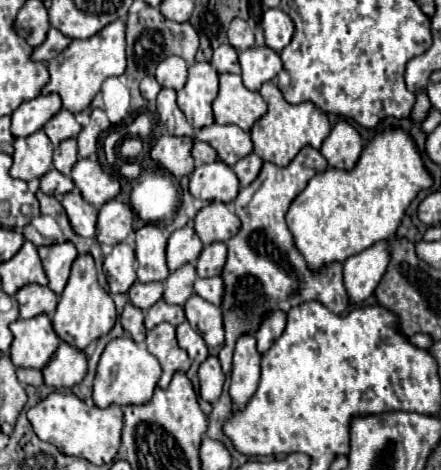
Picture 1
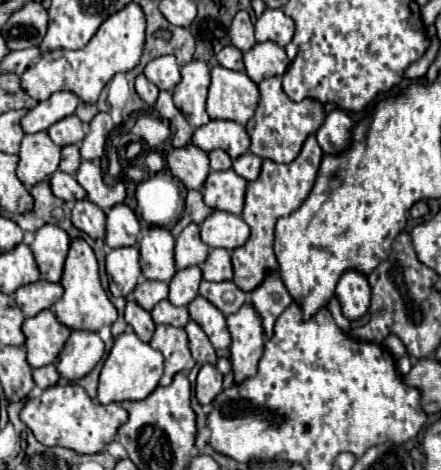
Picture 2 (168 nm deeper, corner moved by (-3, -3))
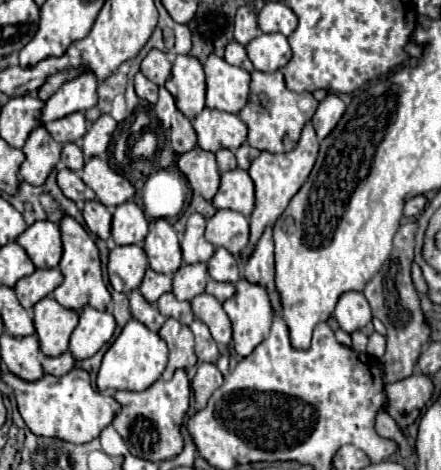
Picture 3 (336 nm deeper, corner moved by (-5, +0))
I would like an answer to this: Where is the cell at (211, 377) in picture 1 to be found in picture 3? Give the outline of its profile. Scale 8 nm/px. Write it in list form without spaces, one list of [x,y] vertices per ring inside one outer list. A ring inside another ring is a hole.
[[[199,363],[197,365],[197,375],[193,377],[191,381],[191,387],[193,387],[193,395],[195,395],[195,401],[205,407],[209,397],[213,395],[215,389],[219,389],[223,385],[223,375],[221,371],[217,369],[215,363]]]

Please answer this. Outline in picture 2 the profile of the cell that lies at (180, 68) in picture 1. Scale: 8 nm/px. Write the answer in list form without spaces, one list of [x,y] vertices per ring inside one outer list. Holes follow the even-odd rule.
[[[159,56],[159,58],[151,60],[145,66],[143,74],[159,90],[173,90],[181,80],[181,72],[179,72],[179,64],[177,64],[175,56]]]

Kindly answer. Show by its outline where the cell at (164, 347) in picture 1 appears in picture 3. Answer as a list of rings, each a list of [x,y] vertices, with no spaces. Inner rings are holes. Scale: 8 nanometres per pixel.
[[[167,319],[159,329],[159,335],[169,347],[169,363],[161,375],[165,381],[171,379],[177,369],[187,369],[197,363],[197,357],[193,353],[193,333],[187,325],[181,325],[175,319]]]

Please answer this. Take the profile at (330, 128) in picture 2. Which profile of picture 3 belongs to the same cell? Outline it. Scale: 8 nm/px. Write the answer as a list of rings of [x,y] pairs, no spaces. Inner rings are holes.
[[[329,93],[319,103],[317,113],[313,115],[313,125],[315,125],[319,141],[323,141],[337,127],[339,119],[343,117],[343,113],[345,113],[345,103],[335,93]]]

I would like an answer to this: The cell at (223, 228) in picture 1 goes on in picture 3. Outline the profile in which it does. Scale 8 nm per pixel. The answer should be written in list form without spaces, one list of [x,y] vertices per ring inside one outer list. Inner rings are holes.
[[[219,209],[207,221],[205,239],[215,247],[225,247],[233,255],[239,255],[249,241],[249,221],[233,209]]]

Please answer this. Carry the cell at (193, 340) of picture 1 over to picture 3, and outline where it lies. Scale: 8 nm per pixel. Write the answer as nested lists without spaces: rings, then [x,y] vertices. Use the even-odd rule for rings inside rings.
[[[195,319],[189,327],[195,335],[195,355],[199,357],[199,361],[215,363],[219,359],[219,349],[217,349],[217,343],[213,341],[213,337],[211,337],[207,325],[203,321]]]

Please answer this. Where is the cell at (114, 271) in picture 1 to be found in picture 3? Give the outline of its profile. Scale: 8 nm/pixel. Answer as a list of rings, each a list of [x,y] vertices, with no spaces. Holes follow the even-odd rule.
[[[139,245],[115,247],[109,253],[109,281],[115,291],[131,293],[143,281],[147,271],[147,255]]]

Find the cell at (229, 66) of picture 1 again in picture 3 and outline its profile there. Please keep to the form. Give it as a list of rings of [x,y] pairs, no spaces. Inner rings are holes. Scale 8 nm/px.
[[[231,41],[231,43],[225,47],[225,61],[231,63],[231,65],[241,67],[241,69],[245,69],[245,71],[253,71],[253,65],[251,65],[251,61],[249,61],[249,57],[247,57],[245,47],[243,47],[241,43],[237,43],[237,41]]]

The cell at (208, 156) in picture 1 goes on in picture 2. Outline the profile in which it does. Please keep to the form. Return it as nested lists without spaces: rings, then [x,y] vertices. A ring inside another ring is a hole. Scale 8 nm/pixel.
[[[213,150],[209,152],[209,160],[211,160],[211,168],[213,170],[229,170],[233,160],[229,158],[229,154],[225,150]]]

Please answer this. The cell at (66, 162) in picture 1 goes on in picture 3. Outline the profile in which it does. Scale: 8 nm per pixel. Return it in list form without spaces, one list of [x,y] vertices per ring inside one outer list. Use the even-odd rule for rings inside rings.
[[[65,143],[65,147],[63,147],[63,163],[71,171],[81,171],[83,169],[85,155],[81,153],[81,147],[77,143]]]

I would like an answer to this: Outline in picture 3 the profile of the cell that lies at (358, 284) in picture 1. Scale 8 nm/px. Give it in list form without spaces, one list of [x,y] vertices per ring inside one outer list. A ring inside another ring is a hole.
[[[359,291],[343,293],[335,307],[335,319],[339,321],[341,329],[347,333],[353,333],[355,329],[363,329],[371,321],[369,301]]]

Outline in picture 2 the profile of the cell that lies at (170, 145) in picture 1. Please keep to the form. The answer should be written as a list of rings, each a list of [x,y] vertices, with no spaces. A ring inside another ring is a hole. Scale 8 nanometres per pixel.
[[[193,144],[185,148],[173,148],[167,154],[167,166],[171,174],[179,178],[189,190],[201,190],[211,172],[207,154]]]

